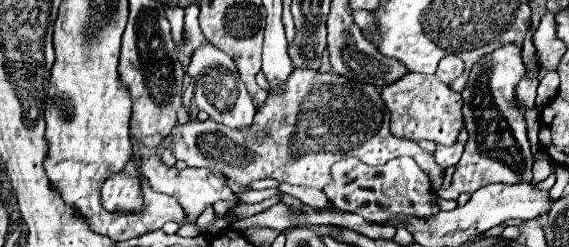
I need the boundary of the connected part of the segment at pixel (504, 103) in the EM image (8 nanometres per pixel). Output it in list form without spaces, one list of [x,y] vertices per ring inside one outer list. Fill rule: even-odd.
[[[501,47],[493,55],[479,59],[477,67],[473,67],[465,93],[461,93],[469,141],[459,163],[443,175],[443,185],[437,191],[443,199],[457,199],[461,193],[471,195],[471,191],[491,183],[515,185],[533,181],[533,155],[527,139],[527,125],[515,103],[515,87],[523,75],[525,67],[519,47]]]

